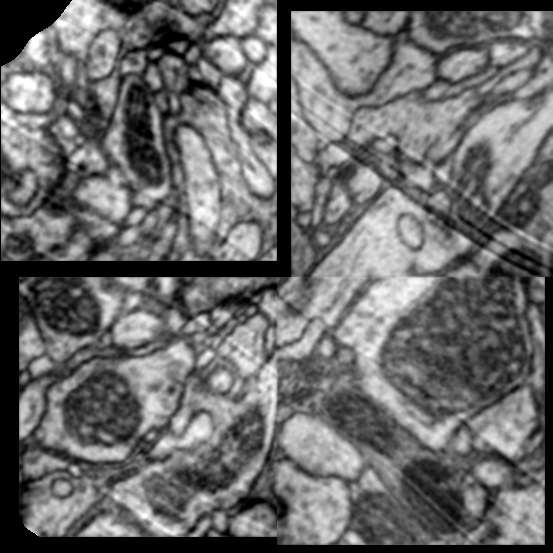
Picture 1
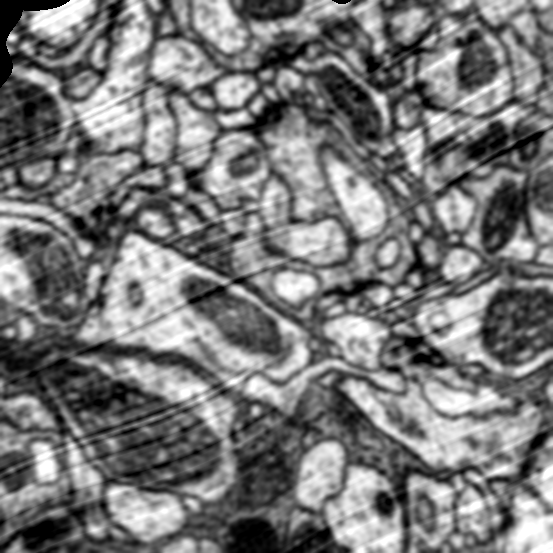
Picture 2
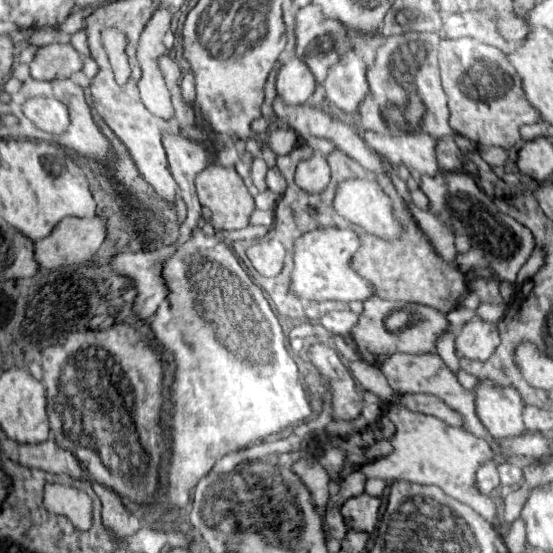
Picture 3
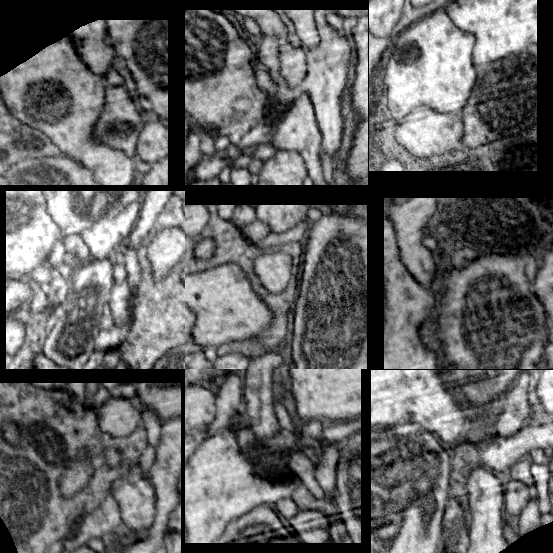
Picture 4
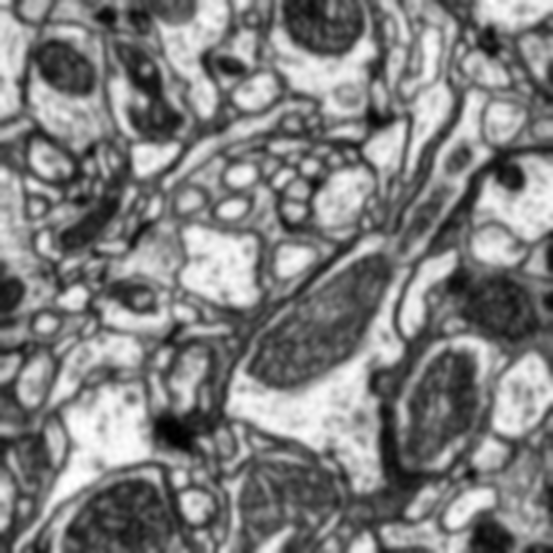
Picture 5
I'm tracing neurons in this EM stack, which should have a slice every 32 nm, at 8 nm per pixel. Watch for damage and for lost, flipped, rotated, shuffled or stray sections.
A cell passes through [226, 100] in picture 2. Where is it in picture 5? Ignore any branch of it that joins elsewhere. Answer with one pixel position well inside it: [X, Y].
[73, 298]

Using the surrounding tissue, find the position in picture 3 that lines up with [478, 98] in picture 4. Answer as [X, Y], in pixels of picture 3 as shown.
[8, 239]

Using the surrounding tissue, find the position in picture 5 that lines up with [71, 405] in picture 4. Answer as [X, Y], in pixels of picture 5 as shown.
[50, 275]

